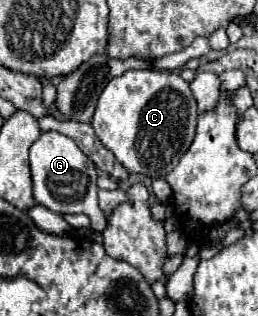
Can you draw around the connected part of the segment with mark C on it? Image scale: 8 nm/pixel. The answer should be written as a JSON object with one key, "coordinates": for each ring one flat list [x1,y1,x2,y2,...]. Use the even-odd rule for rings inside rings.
{"coordinates":[[130,70,112,78,98,98,92,126,98,140,128,168,130,174,164,178,176,168,194,140,198,106,190,84,168,70]]}

